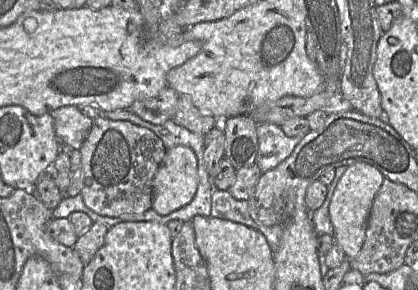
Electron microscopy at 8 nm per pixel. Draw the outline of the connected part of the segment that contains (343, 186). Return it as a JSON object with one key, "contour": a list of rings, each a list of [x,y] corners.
{"contour":[[[356,162],[348,166],[335,188],[329,215],[334,227],[335,242],[349,259],[355,258],[363,246],[373,200],[383,180],[384,175],[377,168],[365,162]]]}

